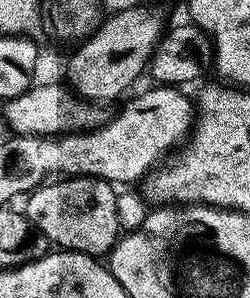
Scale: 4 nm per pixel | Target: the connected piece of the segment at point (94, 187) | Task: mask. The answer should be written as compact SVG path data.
M70 177L53 179L48 183L42 183L24 198L23 212L29 222L39 230L50 246L70 253L88 253L91 257L100 258L108 254L109 250L117 244L117 238L122 236L119 223L116 199L118 190L101 177Z

